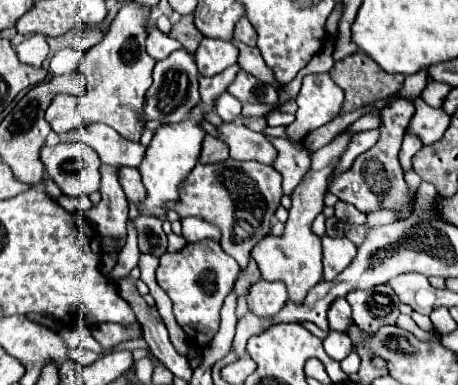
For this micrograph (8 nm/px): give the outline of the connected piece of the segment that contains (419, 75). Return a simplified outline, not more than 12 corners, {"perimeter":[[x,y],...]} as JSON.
{"perimeter":[[417,71],[405,77],[401,97],[413,99],[421,95],[429,75]]}

